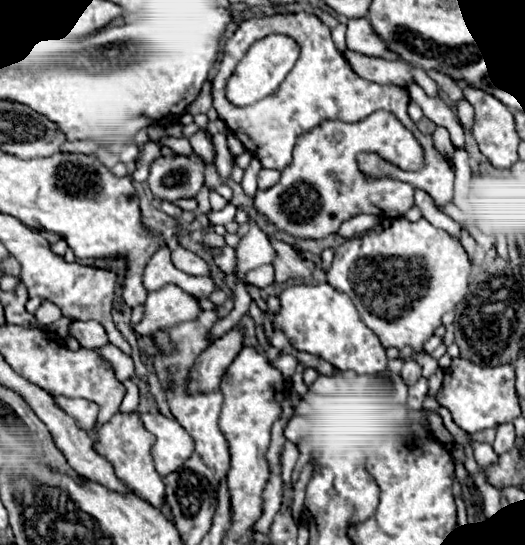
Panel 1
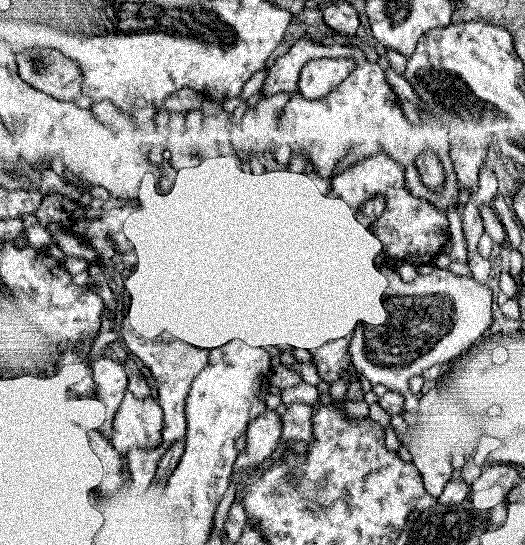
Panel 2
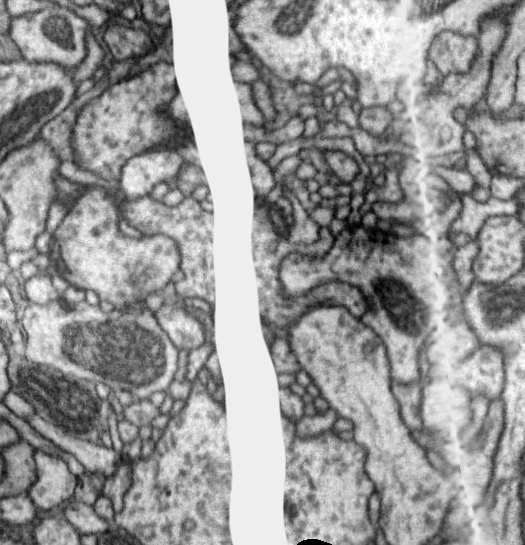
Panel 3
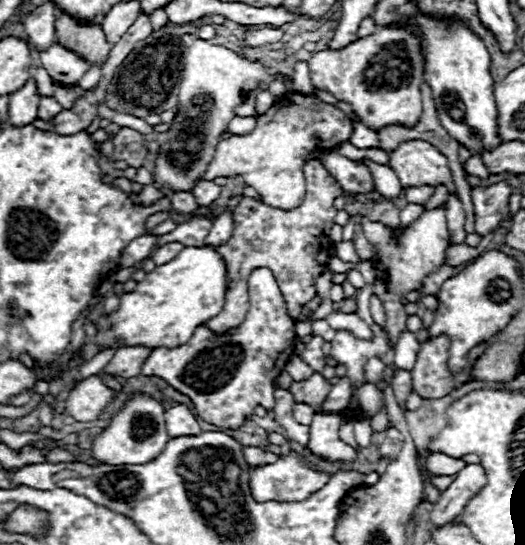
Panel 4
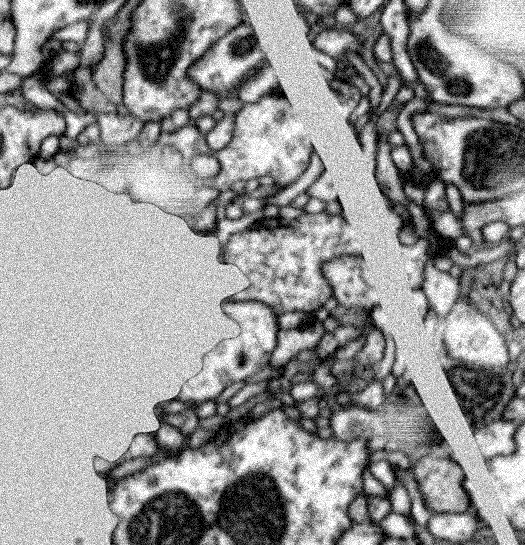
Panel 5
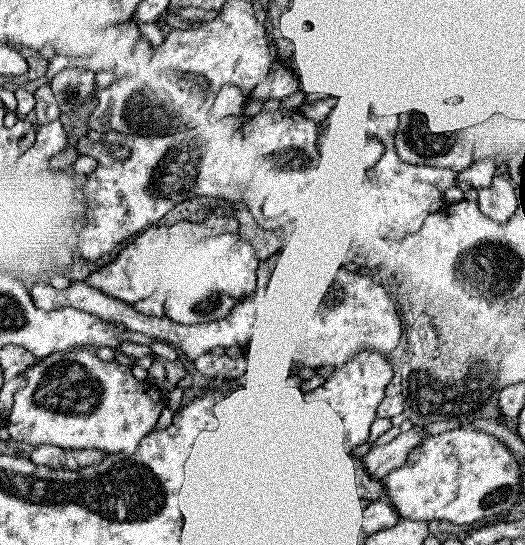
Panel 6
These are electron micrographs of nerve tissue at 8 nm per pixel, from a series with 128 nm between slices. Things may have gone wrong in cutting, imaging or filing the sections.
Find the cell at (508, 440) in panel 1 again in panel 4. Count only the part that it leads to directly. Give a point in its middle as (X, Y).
(48, 107)

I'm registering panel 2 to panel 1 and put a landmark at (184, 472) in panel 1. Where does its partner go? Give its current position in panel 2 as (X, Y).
(139, 440)

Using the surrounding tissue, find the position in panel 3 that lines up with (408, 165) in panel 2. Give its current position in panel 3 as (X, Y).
(84, 188)

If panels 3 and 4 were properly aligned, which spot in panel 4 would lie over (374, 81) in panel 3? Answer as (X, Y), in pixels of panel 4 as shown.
(432, 374)

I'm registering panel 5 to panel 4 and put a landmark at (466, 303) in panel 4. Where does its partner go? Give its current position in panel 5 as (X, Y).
(228, 77)

